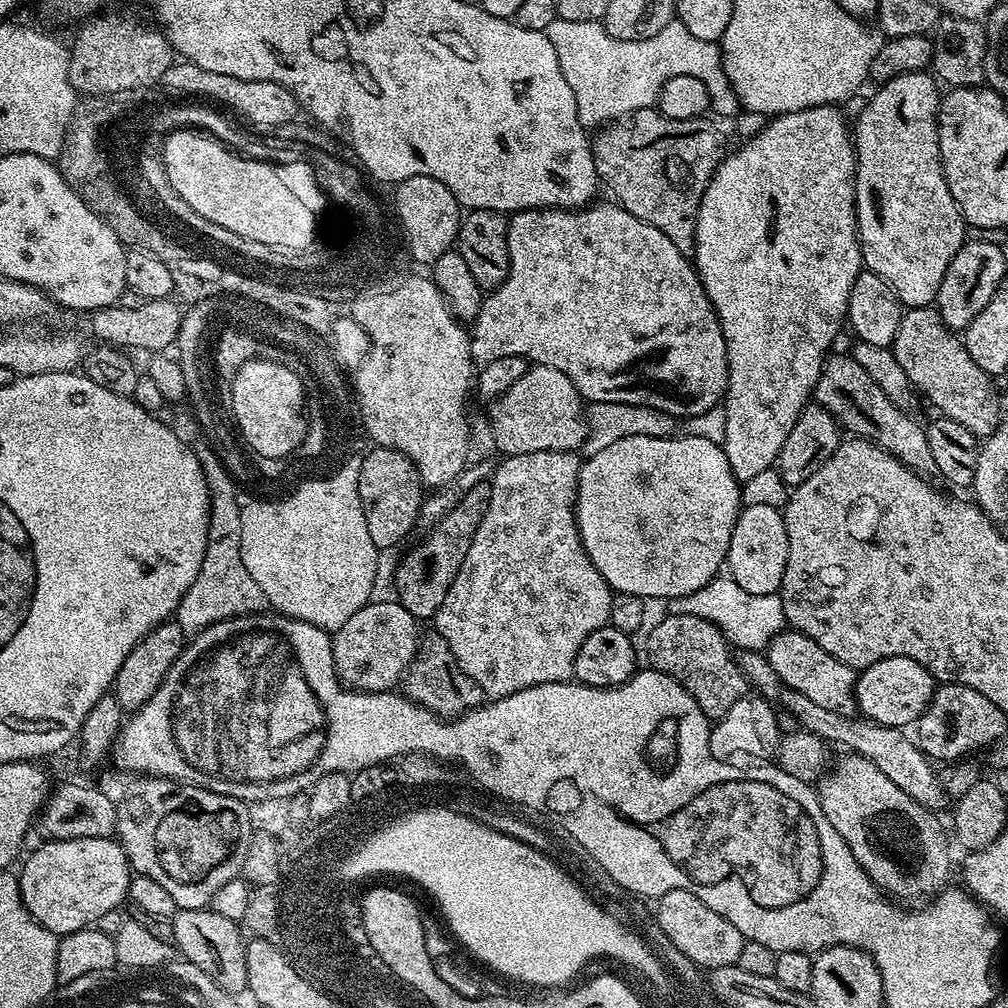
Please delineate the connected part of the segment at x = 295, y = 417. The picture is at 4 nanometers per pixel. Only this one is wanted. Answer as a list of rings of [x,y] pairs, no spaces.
[[[250,358],[235,369],[230,382],[230,416],[236,419],[240,439],[250,442],[252,448],[260,448],[267,456],[287,451],[287,442],[297,439],[304,428],[294,370],[277,367],[275,362],[268,360]]]

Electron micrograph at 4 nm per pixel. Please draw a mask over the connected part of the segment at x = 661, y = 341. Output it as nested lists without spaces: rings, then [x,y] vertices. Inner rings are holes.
[[[593,202],[583,208],[577,208],[575,210],[569,210],[566,208],[530,208],[527,212],[513,212],[508,216],[508,273],[506,274],[504,281],[502,281],[497,288],[491,289],[491,291],[481,299],[480,309],[476,315],[476,319],[471,321],[470,339],[472,341],[472,359],[480,366],[494,362],[498,358],[510,358],[511,356],[520,356],[532,364],[545,364],[546,366],[550,366],[550,362],[546,361],[556,360],[554,370],[562,370],[565,372],[565,374],[572,379],[574,386],[585,401],[591,403],[641,404],[643,407],[656,408],[658,411],[665,412],[666,414],[677,418],[698,416],[704,411],[708,411],[712,407],[719,405],[721,401],[723,401],[724,391],[728,389],[728,355],[726,354],[726,338],[722,334],[722,326],[718,322],[714,306],[710,302],[710,298],[702,286],[700,275],[696,273],[693,261],[689,259],[685,253],[680,252],[678,246],[674,246],[674,242],[670,242],[670,238],[666,238],[666,234],[662,234],[662,230],[654,230],[654,226],[642,222],[642,218],[634,218],[634,214],[630,214],[615,202],[609,202],[609,204],[600,203],[601,202]]]

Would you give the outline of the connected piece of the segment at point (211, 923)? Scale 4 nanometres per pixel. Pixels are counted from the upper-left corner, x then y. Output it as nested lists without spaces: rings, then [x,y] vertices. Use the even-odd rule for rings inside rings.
[[[207,907],[177,911],[176,915],[171,917],[170,924],[172,924],[171,943],[183,959],[194,962],[194,966],[200,967],[201,970],[206,970],[206,974],[210,974],[214,982],[218,982],[232,995],[241,995],[240,992],[243,993],[247,989],[245,952],[247,943],[245,936],[242,936],[243,929],[237,921],[213,912],[211,907]]]

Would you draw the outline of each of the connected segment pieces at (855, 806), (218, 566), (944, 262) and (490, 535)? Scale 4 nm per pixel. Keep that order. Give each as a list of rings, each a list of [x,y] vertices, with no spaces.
[[[857,752],[840,755],[844,756],[837,758],[836,765],[834,760],[818,781],[822,814],[842,834],[858,866],[885,897],[908,906],[931,901],[949,883],[950,840],[944,837],[937,813],[914,802],[906,790],[898,790],[866,757]]]
[[[165,406],[157,412],[160,421],[167,425],[178,440],[187,445],[202,466],[203,476],[206,478],[207,490],[211,494],[211,510],[209,512],[207,546],[203,554],[202,567],[198,578],[191,583],[190,589],[183,595],[182,602],[176,607],[174,613],[175,623],[182,626],[186,636],[193,636],[208,628],[216,621],[229,620],[235,616],[250,616],[263,612],[269,607],[266,594],[262,594],[262,586],[250,578],[250,574],[235,566],[224,568],[224,528],[234,530],[242,523],[242,514],[231,497],[230,485],[226,482],[225,475],[215,457],[209,455],[212,444],[206,439],[206,432],[192,422],[194,416],[191,411],[178,412],[174,406]]]
[[[927,71],[907,72],[901,76],[895,76],[887,80],[885,84],[879,85],[876,93],[868,100],[868,105],[860,112],[856,124],[854,120],[854,147],[856,150],[856,229],[860,235],[860,253],[864,259],[864,268],[869,272],[878,274],[894,290],[894,294],[900,300],[905,309],[922,308],[931,305],[935,301],[938,290],[942,286],[942,278],[958,250],[964,245],[966,239],[966,225],[960,207],[954,202],[950,194],[950,186],[944,177],[944,167],[940,161],[940,129],[938,117],[940,115],[940,102],[942,99],[941,89],[935,75]]]
[[[538,450],[534,454],[518,454],[517,456],[504,456],[501,464],[495,465],[494,471],[490,477],[490,498],[486,506],[486,514],[482,514],[482,522],[478,526],[478,530],[474,530],[474,542],[470,542],[470,550],[466,550],[466,558],[462,558],[462,566],[458,570],[458,574],[454,574],[454,582],[450,582],[450,590],[446,590],[446,599],[443,600],[442,606],[436,611],[434,617],[434,631],[442,634],[442,638],[446,638],[446,646],[450,646],[450,654],[454,654],[454,658],[458,662],[458,666],[470,678],[474,678],[474,682],[478,682],[478,686],[485,694],[485,697],[493,700],[501,700],[503,696],[514,694],[518,690],[526,690],[530,686],[542,686],[543,684],[563,684],[571,681],[574,676],[574,658],[578,654],[578,650],[582,646],[582,642],[586,642],[586,638],[590,638],[590,634],[594,634],[594,630],[605,627],[610,618],[610,602],[614,595],[608,583],[602,578],[602,574],[598,574],[598,570],[594,566],[594,562],[590,562],[590,558],[586,554],[586,550],[580,541],[580,531],[576,526],[576,483],[580,477],[581,457],[576,452],[559,452],[558,450]]]

